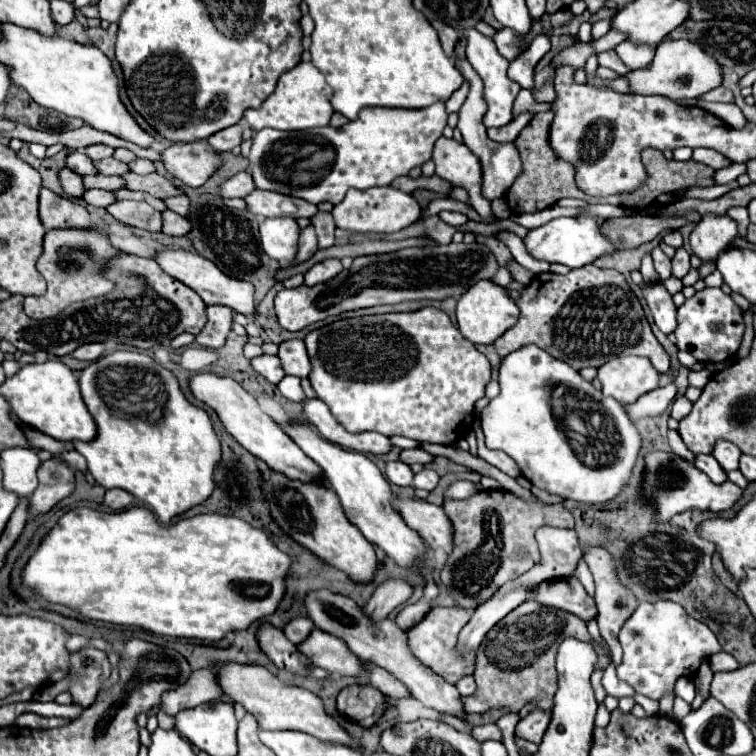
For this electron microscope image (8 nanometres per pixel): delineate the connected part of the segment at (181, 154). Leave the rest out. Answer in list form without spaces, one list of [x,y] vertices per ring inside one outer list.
[[[172,144],[162,152],[162,164],[170,178],[196,188],[216,172],[220,158],[208,144]]]

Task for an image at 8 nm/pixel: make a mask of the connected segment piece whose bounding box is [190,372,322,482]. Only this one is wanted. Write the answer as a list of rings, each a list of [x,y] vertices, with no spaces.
[[[204,372],[204,374],[196,374],[190,380],[190,390],[200,402],[216,410],[224,428],[250,454],[264,460],[274,472],[284,472],[284,476],[292,476],[292,480],[316,480],[316,482],[322,480],[320,468],[316,468],[316,464],[312,464],[312,460],[308,460],[308,456],[304,456],[304,452],[296,448],[296,442],[266,412],[262,412],[258,400],[250,392],[246,392],[236,380],[220,378],[216,374]]]

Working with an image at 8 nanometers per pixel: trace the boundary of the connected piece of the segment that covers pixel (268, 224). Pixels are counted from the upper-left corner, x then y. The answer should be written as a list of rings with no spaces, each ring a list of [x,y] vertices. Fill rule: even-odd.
[[[266,218],[260,226],[262,250],[282,266],[292,264],[298,252],[300,228],[294,218]]]

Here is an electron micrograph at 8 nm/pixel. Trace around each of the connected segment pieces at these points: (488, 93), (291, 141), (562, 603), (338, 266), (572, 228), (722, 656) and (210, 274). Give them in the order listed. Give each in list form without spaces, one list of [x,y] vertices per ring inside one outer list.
[[[468,28],[464,30],[466,38],[468,38],[468,46],[466,46],[466,56],[468,56],[468,62],[472,64],[472,68],[478,72],[478,76],[482,78],[484,82],[484,100],[488,104],[488,110],[484,114],[484,126],[490,128],[490,126],[504,126],[512,120],[512,102],[520,90],[520,84],[516,84],[514,80],[510,80],[506,76],[506,70],[508,70],[508,60],[504,60],[498,52],[496,52],[496,44],[492,44],[492,38],[480,34],[478,30],[474,28]]]
[[[438,102],[422,110],[362,108],[356,120],[340,128],[324,126],[302,132],[264,128],[252,136],[248,172],[260,190],[304,198],[312,204],[326,200],[338,204],[350,188],[390,186],[394,178],[406,176],[412,168],[428,162],[446,122],[446,106]]]
[[[572,576],[572,586],[566,578],[542,582],[540,588],[536,588],[536,596],[530,596],[530,600],[540,602],[544,606],[572,612],[578,618],[582,618],[584,622],[588,622],[590,618],[596,618],[594,598],[590,598],[586,594],[584,586],[580,584],[580,580],[576,576]]]
[[[336,258],[324,260],[314,264],[306,274],[304,274],[304,284],[314,286],[314,284],[322,284],[324,280],[330,280],[332,276],[336,276],[342,270],[342,262]]]
[[[592,204],[588,205],[584,213],[576,218],[561,217],[550,220],[548,224],[544,224],[540,228],[530,230],[524,238],[524,246],[530,256],[534,256],[538,260],[546,260],[550,264],[558,262],[558,264],[566,264],[570,268],[586,266],[590,262],[594,262],[596,258],[614,252],[614,246],[598,232],[598,222],[596,222],[598,217],[619,218],[621,217],[621,207],[610,204]]]
[[[716,652],[716,654],[710,656],[710,668],[712,668],[714,672],[734,670],[734,668],[738,668],[738,666],[740,666],[740,664],[736,662],[736,658],[730,656],[730,654],[726,654],[726,652]]]
[[[166,248],[166,250],[160,250],[156,254],[156,262],[160,264],[160,268],[164,272],[168,272],[176,280],[184,282],[186,286],[190,286],[204,300],[204,304],[208,304],[208,306],[222,304],[222,306],[232,308],[234,312],[244,314],[244,316],[254,316],[256,314],[254,286],[248,284],[246,280],[236,280],[232,276],[224,276],[224,272],[220,272],[216,268],[216,264],[212,264],[212,260],[204,260],[202,256],[192,254],[192,252],[176,252],[176,250]]]

